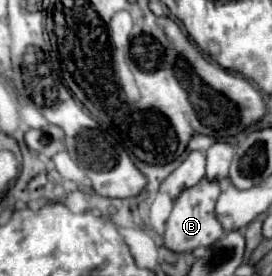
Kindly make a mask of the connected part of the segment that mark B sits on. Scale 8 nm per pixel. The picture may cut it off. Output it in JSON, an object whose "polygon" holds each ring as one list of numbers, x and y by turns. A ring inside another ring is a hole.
{"polygon":[[203,177,197,185,185,189,175,199,175,205,173,205,173,211,167,219,167,227,165,227,165,235,163,235,163,243,167,249,171,249,175,253,189,253,197,247,209,247,219,237,223,237,225,229,221,227,221,223,217,221,215,211,213,211,219,193,221,193,221,185]]}

